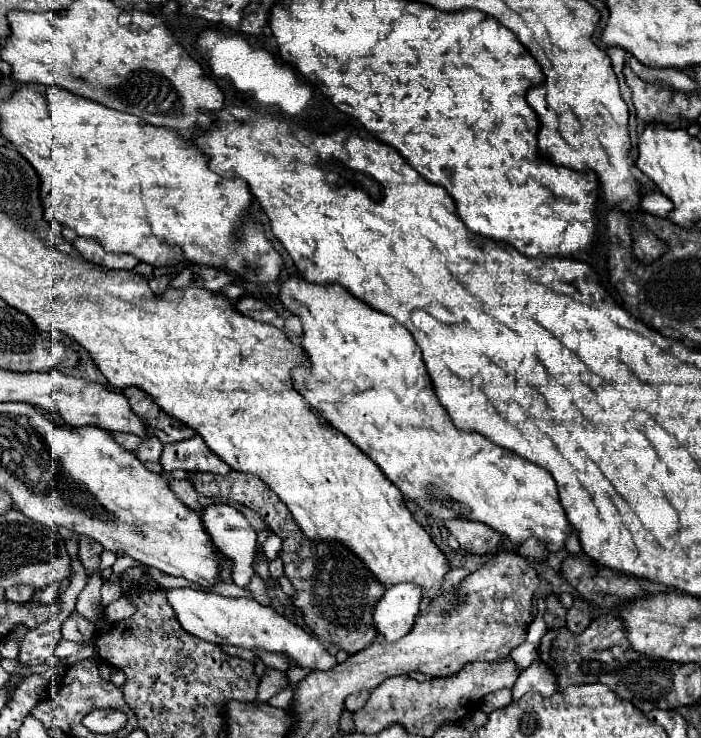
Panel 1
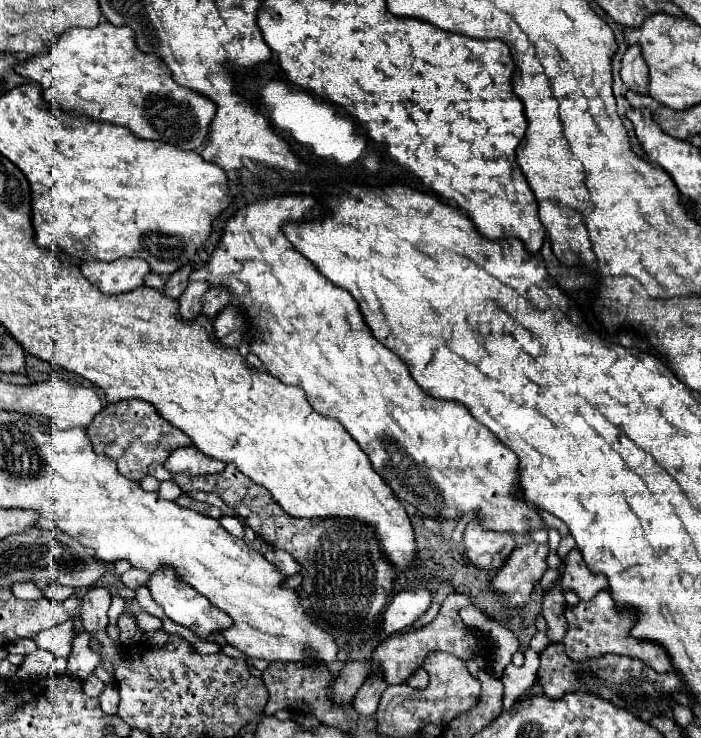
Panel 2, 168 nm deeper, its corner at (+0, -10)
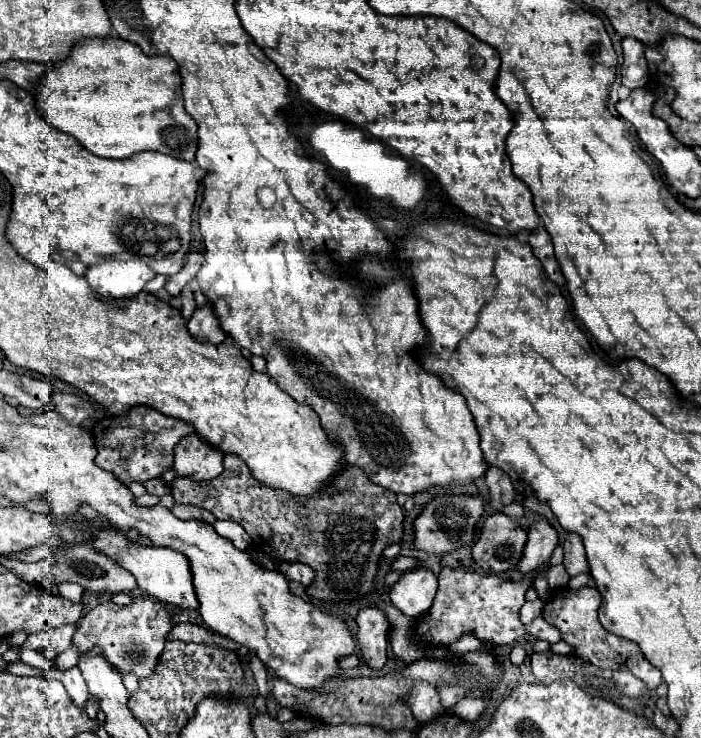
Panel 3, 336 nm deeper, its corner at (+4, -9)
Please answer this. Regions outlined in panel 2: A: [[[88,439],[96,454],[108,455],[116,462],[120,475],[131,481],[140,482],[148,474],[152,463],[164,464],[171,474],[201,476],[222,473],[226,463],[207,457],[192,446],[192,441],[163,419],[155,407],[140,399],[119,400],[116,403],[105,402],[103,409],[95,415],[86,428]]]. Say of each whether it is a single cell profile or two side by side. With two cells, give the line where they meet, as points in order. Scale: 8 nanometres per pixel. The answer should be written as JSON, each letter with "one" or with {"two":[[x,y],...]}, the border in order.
{"A":{"two":[[191,446],[178,446],[164,463]]}}

